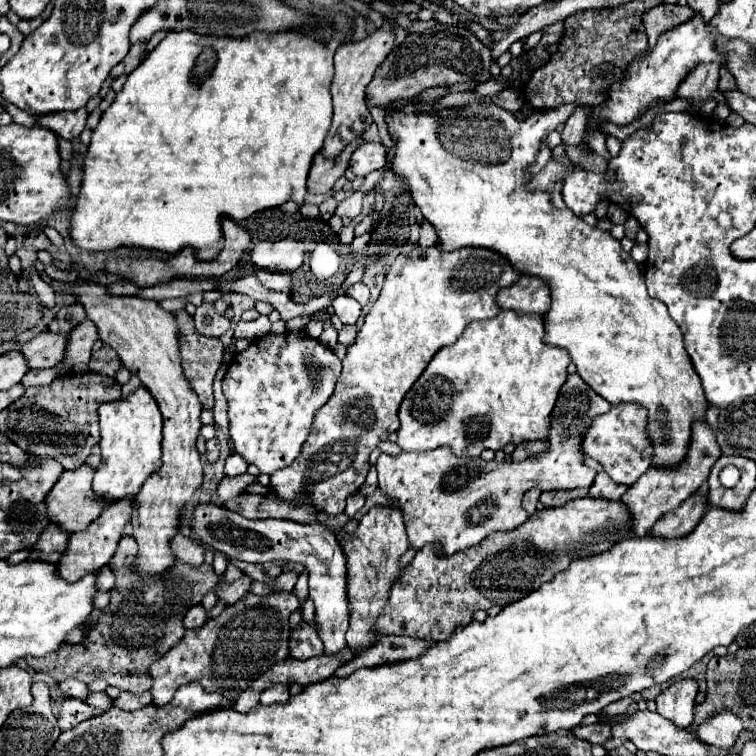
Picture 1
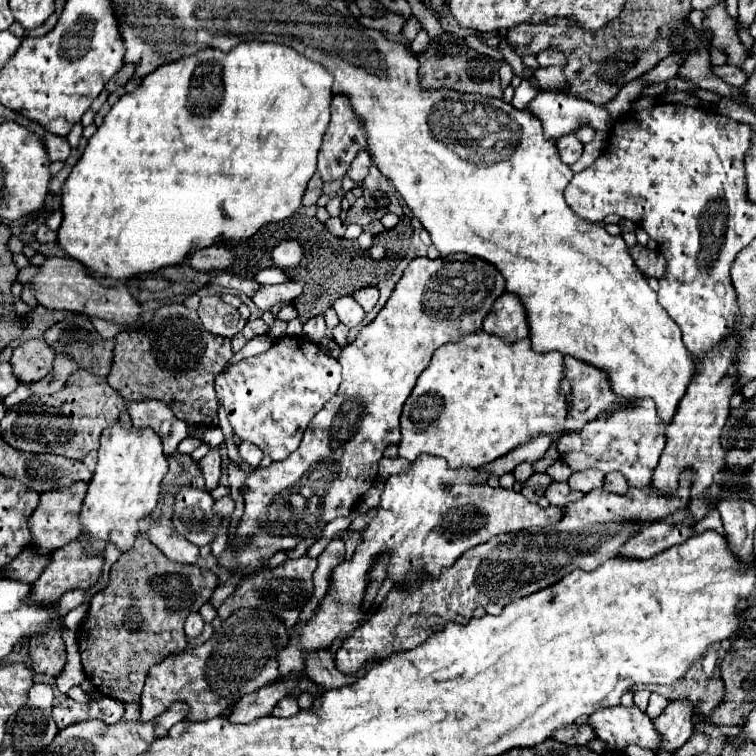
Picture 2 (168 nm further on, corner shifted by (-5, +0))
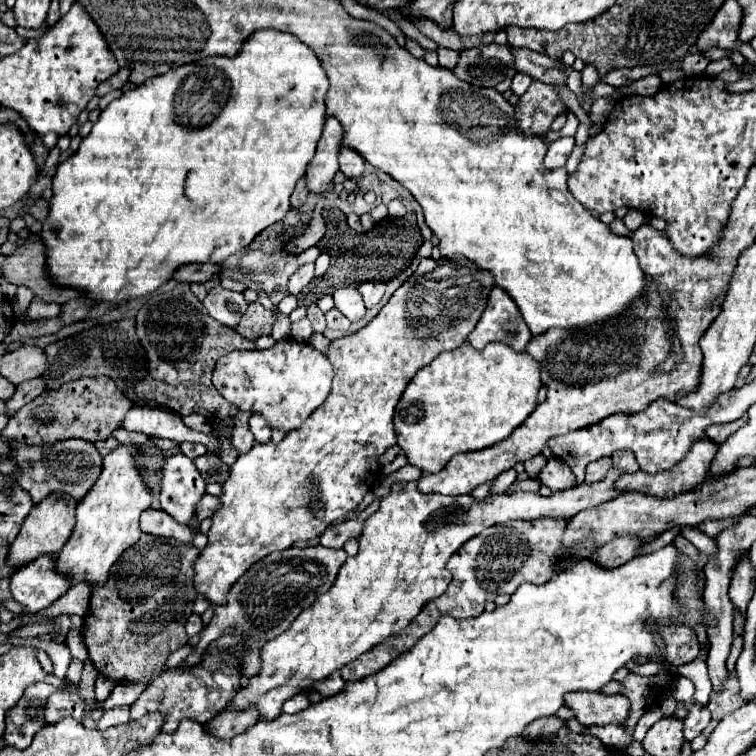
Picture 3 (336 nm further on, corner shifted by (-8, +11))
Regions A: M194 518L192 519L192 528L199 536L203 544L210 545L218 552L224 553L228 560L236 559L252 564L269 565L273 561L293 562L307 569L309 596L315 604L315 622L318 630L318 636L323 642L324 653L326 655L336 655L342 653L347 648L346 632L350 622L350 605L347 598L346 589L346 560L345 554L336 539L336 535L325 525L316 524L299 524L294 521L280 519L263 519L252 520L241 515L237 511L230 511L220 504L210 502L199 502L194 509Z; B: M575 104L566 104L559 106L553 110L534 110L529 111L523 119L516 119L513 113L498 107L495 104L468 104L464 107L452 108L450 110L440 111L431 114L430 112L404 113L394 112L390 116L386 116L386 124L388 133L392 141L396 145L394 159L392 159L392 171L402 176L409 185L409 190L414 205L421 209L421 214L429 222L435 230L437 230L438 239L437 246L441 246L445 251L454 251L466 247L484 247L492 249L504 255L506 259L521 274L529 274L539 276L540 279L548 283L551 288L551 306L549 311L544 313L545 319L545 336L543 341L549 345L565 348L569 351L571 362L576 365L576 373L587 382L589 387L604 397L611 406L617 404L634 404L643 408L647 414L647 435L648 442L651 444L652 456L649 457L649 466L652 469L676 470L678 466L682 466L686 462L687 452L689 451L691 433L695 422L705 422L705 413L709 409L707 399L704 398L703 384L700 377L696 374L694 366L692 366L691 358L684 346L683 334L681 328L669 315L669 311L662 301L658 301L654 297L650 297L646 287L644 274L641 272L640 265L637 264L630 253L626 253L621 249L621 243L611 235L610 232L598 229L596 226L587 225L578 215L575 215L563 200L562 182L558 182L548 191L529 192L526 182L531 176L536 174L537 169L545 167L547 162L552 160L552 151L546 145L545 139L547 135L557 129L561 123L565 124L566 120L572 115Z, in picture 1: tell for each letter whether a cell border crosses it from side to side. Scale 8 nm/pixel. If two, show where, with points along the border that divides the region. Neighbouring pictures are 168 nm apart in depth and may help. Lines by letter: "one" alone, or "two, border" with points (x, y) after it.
A: one
B: one

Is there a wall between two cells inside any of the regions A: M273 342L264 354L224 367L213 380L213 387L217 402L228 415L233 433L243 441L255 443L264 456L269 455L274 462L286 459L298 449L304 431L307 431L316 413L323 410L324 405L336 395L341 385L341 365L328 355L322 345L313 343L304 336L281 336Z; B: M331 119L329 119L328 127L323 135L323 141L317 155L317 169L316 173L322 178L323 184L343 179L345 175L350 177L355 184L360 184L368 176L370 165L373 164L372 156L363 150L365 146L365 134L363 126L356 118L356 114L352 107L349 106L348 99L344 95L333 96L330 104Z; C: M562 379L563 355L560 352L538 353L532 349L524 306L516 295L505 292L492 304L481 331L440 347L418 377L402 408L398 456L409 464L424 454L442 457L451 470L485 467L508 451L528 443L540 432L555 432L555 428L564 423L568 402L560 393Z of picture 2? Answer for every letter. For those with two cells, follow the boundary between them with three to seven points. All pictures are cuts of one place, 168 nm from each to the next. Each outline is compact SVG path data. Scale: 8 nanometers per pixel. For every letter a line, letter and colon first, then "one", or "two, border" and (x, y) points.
A: one
B: two, border (363, 150), (351, 160), (345, 172), (346, 174)
C: two, border (481, 331), (493, 334), (506, 342), (528, 338)

